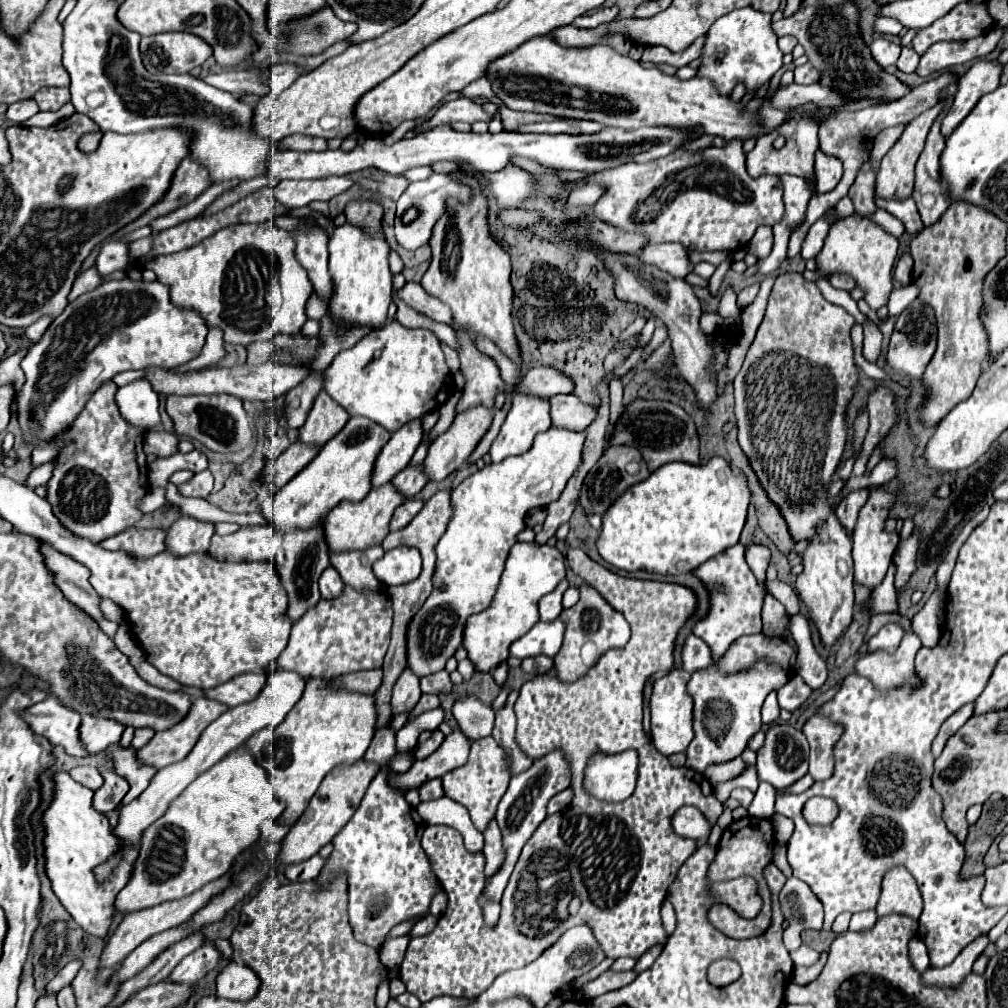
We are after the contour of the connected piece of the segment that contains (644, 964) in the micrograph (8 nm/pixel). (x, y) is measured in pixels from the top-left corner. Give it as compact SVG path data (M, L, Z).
M658 946L648 948L648 950L638 958L638 962L636 962L636 966L634 966L634 972L644 972L650 964L654 964L656 958L658 958Z

